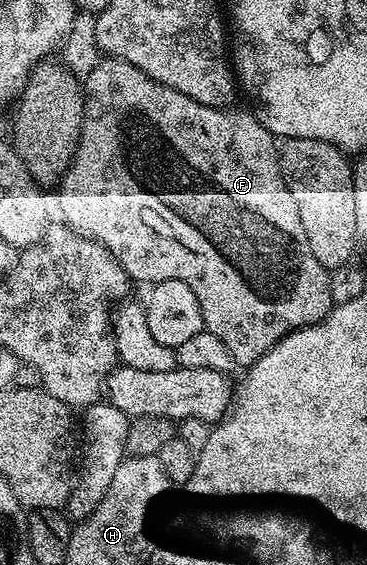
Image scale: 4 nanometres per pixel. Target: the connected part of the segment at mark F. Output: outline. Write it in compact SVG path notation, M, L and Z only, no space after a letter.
M115 58L101 59L100 64L94 66L94 70L83 81L82 87L85 98L80 144L76 147L72 165L58 181L60 212L68 219L65 220L67 227L100 243L120 263L122 270L126 270L129 281L141 280L145 286L167 280L186 282L186 286L194 290L194 298L198 298L205 329L225 344L226 350L230 350L232 355L233 365L236 366L254 363L283 336L288 336L307 324L318 324L334 307L329 269L324 268L322 262L314 258L314 254L310 254L292 192L284 185L277 141L253 113L252 117L248 112L232 112L228 108L211 108L202 102L194 102L194 98L186 98L186 94L154 82L154 78L142 74L142 70L130 66L130 62Z

